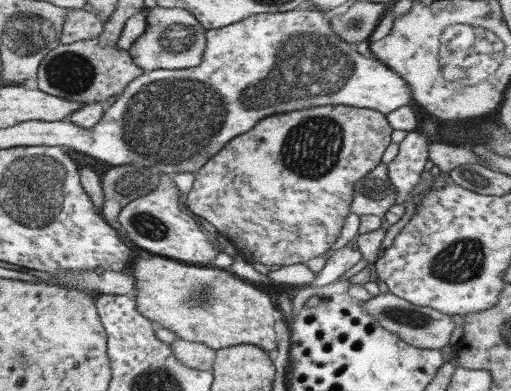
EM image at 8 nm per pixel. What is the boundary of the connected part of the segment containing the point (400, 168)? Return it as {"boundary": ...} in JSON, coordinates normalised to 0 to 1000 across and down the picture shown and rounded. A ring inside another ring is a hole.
{"boundary":[[[796,335],[781,363],[777,396],[753,427],[761,468],[771,476],[773,522],[785,522],[798,491],[818,471],[822,440],[840,409],[836,348],[822,335]]]}

